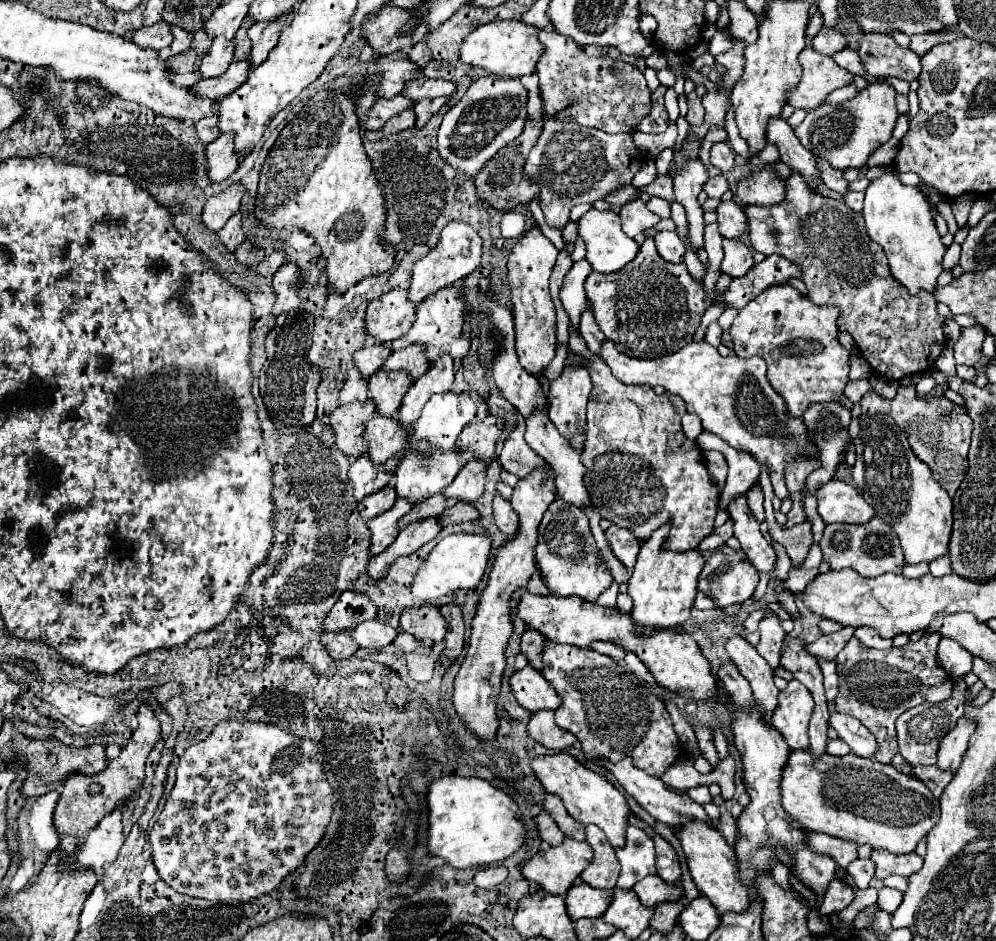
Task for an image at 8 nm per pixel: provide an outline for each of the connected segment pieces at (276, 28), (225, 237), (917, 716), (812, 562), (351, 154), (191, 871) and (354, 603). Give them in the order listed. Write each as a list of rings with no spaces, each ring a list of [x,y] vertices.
[[[282,18],[282,20],[276,20],[272,24],[254,24],[254,26],[250,26],[248,36],[252,40],[252,50],[250,50],[250,66],[252,68],[260,66],[268,58],[268,52],[278,42],[278,36],[284,28],[284,22],[286,20]]]
[[[240,212],[234,214],[234,216],[226,222],[226,226],[218,232],[218,236],[220,236],[222,244],[226,244],[228,252],[234,252],[234,250],[242,244],[244,234],[242,234],[242,230],[240,230]]]
[[[964,678],[954,680],[954,690],[952,696],[944,702],[932,704],[930,708],[910,708],[906,710],[898,720],[896,720],[896,732],[898,732],[898,746],[900,754],[904,756],[906,762],[912,766],[918,764],[936,764],[936,752],[940,740],[954,728],[956,720],[964,716],[964,700],[966,700],[966,682]]]
[[[812,544],[810,552],[808,552],[804,564],[802,564],[802,568],[790,568],[788,578],[786,578],[786,588],[790,588],[792,592],[802,592],[806,588],[806,584],[816,578],[820,562],[822,562],[820,546]]]
[[[338,90],[316,92],[284,126],[264,160],[256,206],[254,214],[266,228],[304,230],[316,240],[322,250],[322,258],[326,260],[324,274],[328,278],[328,288],[336,294],[344,294],[360,280],[388,272],[394,266],[394,248],[380,244],[378,236],[384,226],[384,198],[360,140],[354,102]]]
[[[224,720],[214,728],[214,732],[202,744],[192,746],[180,758],[178,770],[176,770],[176,784],[164,804],[164,810],[160,812],[158,820],[154,822],[154,826],[150,830],[152,862],[154,862],[160,878],[180,894],[206,898],[206,900],[220,900],[220,902],[228,902],[228,900],[246,902],[246,900],[258,898],[262,894],[268,894],[270,890],[274,890],[282,882],[282,878],[288,872],[296,870],[302,864],[302,860],[306,858],[306,854],[322,840],[328,822],[330,822],[330,784],[322,772],[322,758],[320,758],[316,742],[312,744],[312,740],[304,740],[304,738],[298,738],[290,732],[284,732],[274,724],[246,722],[246,720]]]
[[[348,590],[340,594],[338,602],[322,620],[322,630],[324,632],[342,632],[348,628],[352,630],[360,622],[370,618],[376,618],[376,606],[366,596]]]

